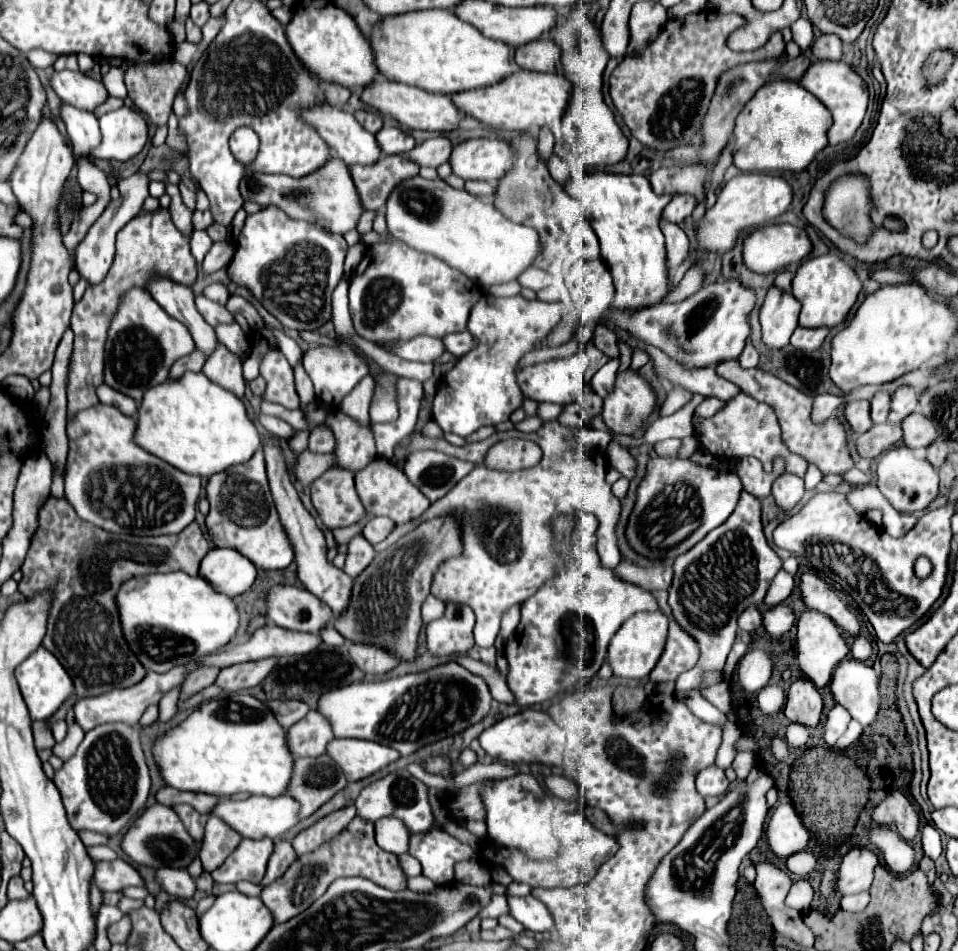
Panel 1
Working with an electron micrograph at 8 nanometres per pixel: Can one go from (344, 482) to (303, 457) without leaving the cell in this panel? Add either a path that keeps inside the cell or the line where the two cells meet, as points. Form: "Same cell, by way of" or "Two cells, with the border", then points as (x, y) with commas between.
Two cells, with the border (310, 487), (320, 476), (322, 476), (324, 472), (326, 472), (326, 470), (329, 470), (334, 466)

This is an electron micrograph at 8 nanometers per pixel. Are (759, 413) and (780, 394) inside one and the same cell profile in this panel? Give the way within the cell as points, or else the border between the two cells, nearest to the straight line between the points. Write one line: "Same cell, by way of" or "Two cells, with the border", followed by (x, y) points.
Two cells, with the border (741, 393), (747, 394), (758, 402), (767, 404), (774, 410), (780, 423), (782, 442), (786, 444), (786, 448), (792, 454), (796, 454)

